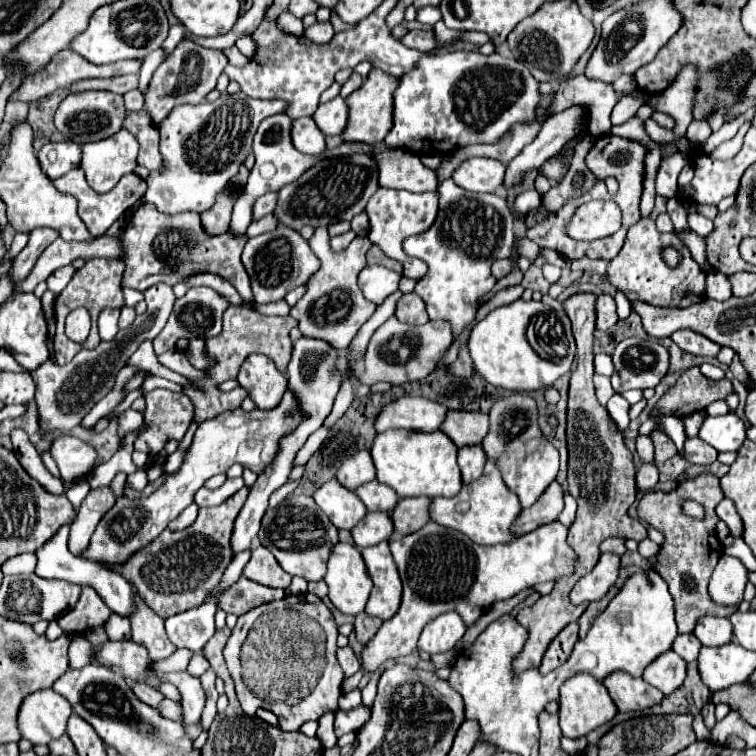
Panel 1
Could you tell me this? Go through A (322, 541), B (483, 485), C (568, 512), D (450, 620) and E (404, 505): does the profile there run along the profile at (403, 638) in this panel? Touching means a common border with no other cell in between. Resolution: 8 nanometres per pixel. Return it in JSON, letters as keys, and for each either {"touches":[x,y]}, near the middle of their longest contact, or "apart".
{"A":"apart","B":{"touches":[468,536]},"C":{"touches":[562,523]},"D":{"touches":[437,616]},"E":{"touches":[414,531]}}

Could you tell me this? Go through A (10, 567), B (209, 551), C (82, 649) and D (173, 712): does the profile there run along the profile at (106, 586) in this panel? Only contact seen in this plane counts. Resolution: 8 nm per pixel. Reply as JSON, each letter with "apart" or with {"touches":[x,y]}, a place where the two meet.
{"A":{"touches":[35,562]},"B":{"touches":[119,573]},"C":"apart","D":"apart"}

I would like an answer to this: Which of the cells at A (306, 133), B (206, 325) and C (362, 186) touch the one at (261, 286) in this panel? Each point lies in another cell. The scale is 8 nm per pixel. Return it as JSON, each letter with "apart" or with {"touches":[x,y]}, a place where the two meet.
{"A":"apart","B":"apart","C":{"touches":[289,227]}}

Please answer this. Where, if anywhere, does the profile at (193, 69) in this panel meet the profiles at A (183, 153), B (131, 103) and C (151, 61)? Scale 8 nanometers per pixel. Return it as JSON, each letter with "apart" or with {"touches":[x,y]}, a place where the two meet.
{"A":{"touches":[177,107]},"B":{"touches":[144,102]},"C":{"touches":[152,74]}}

